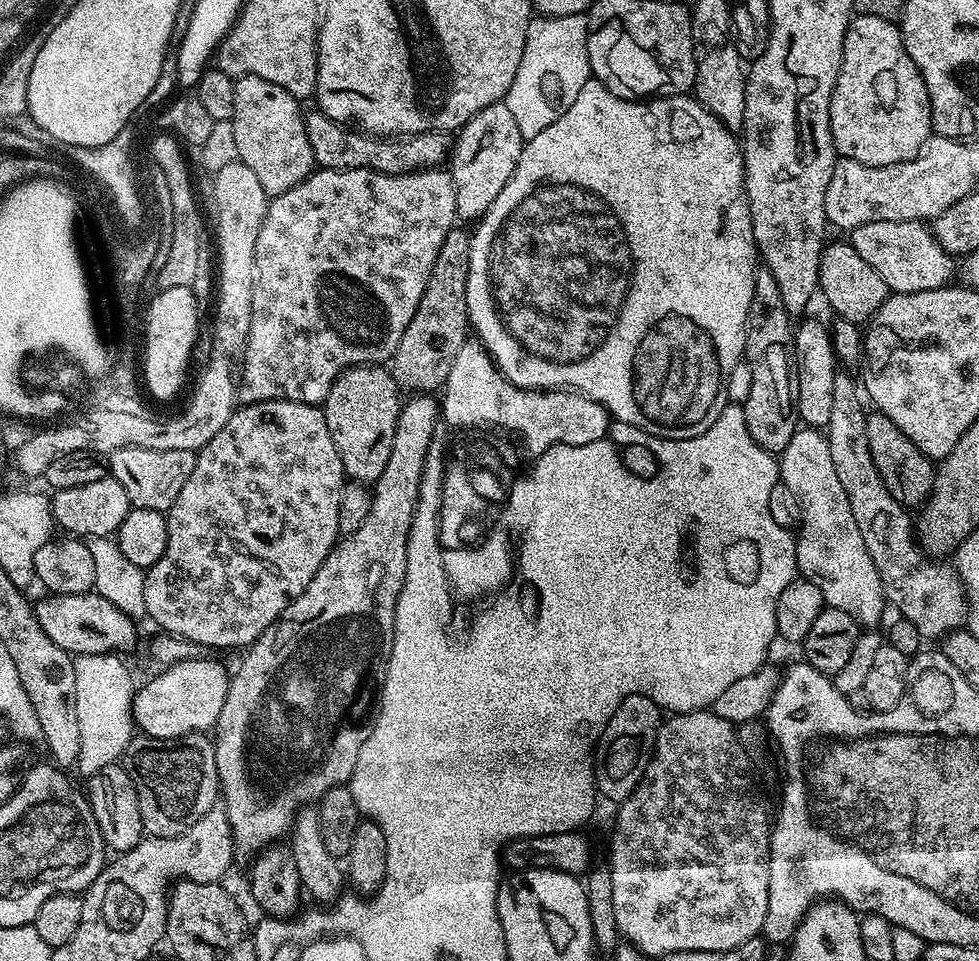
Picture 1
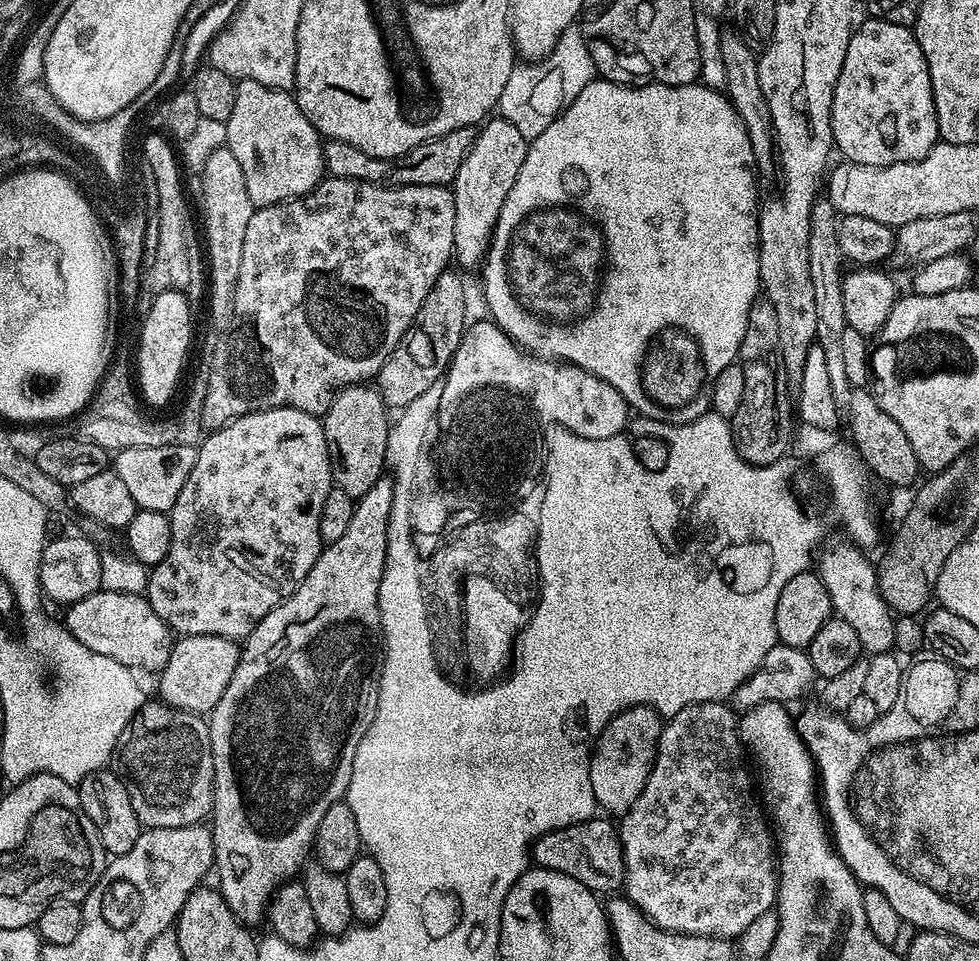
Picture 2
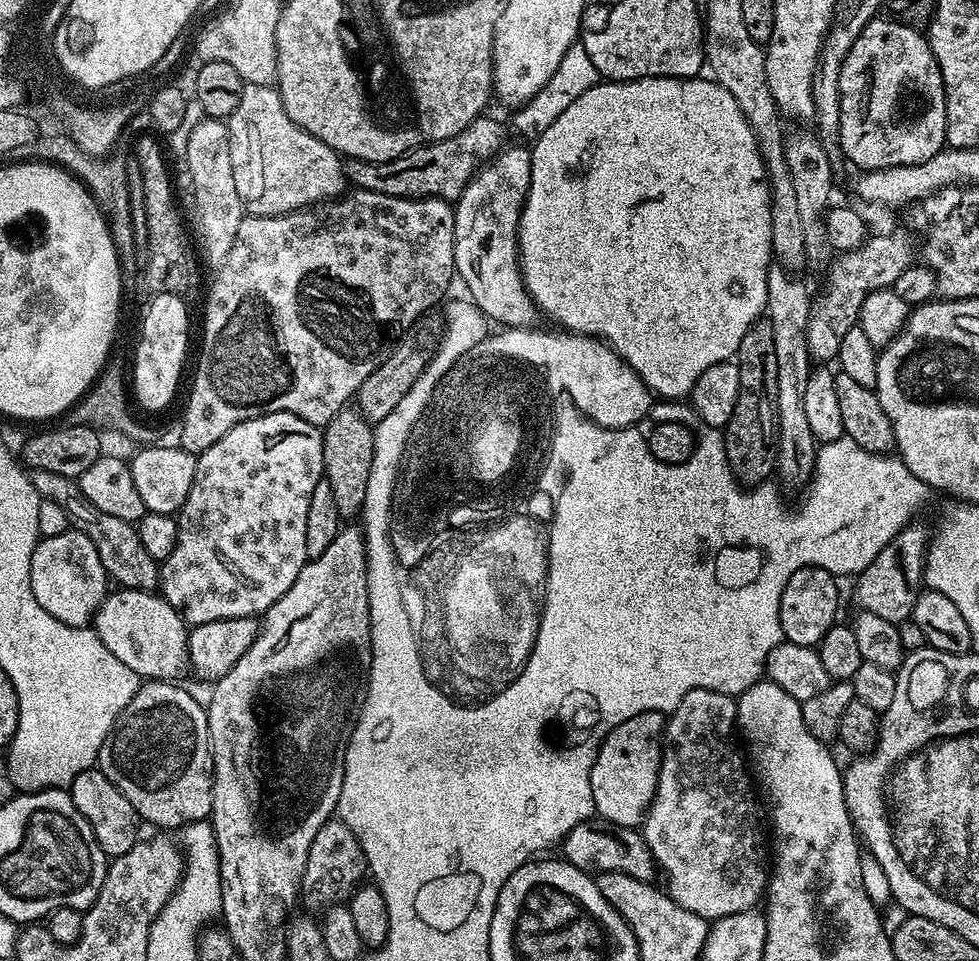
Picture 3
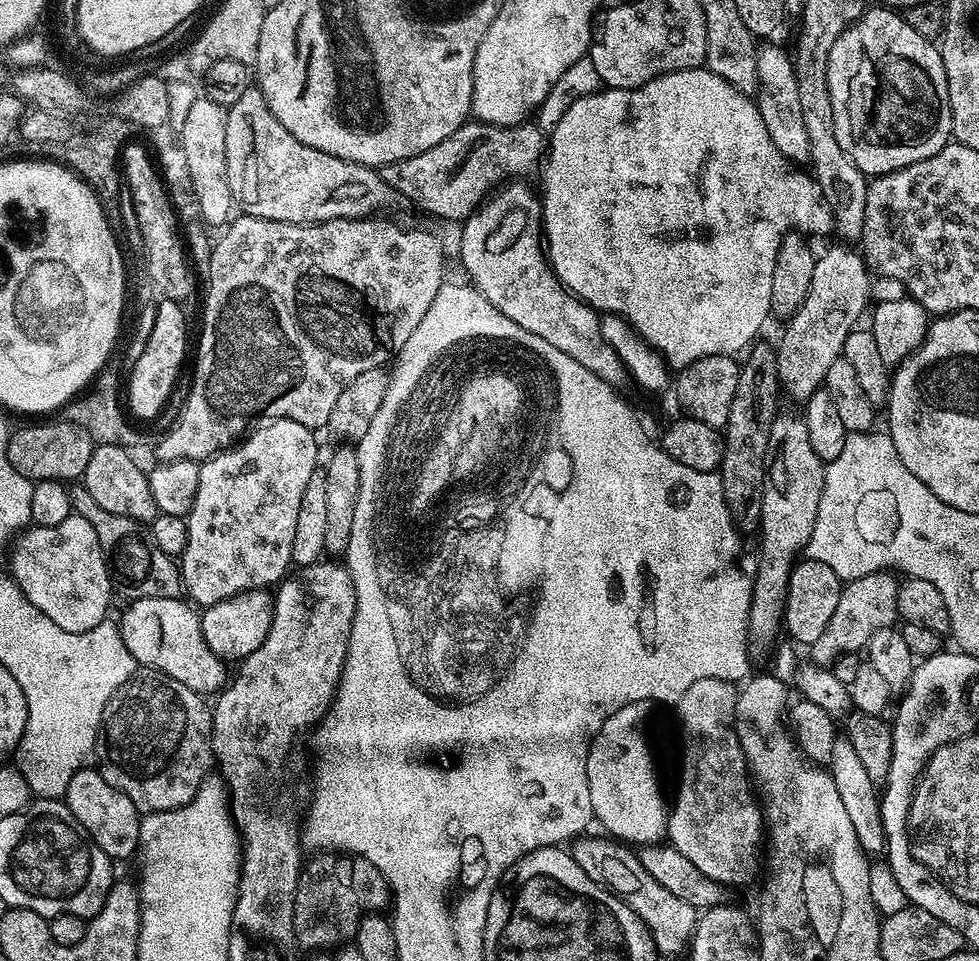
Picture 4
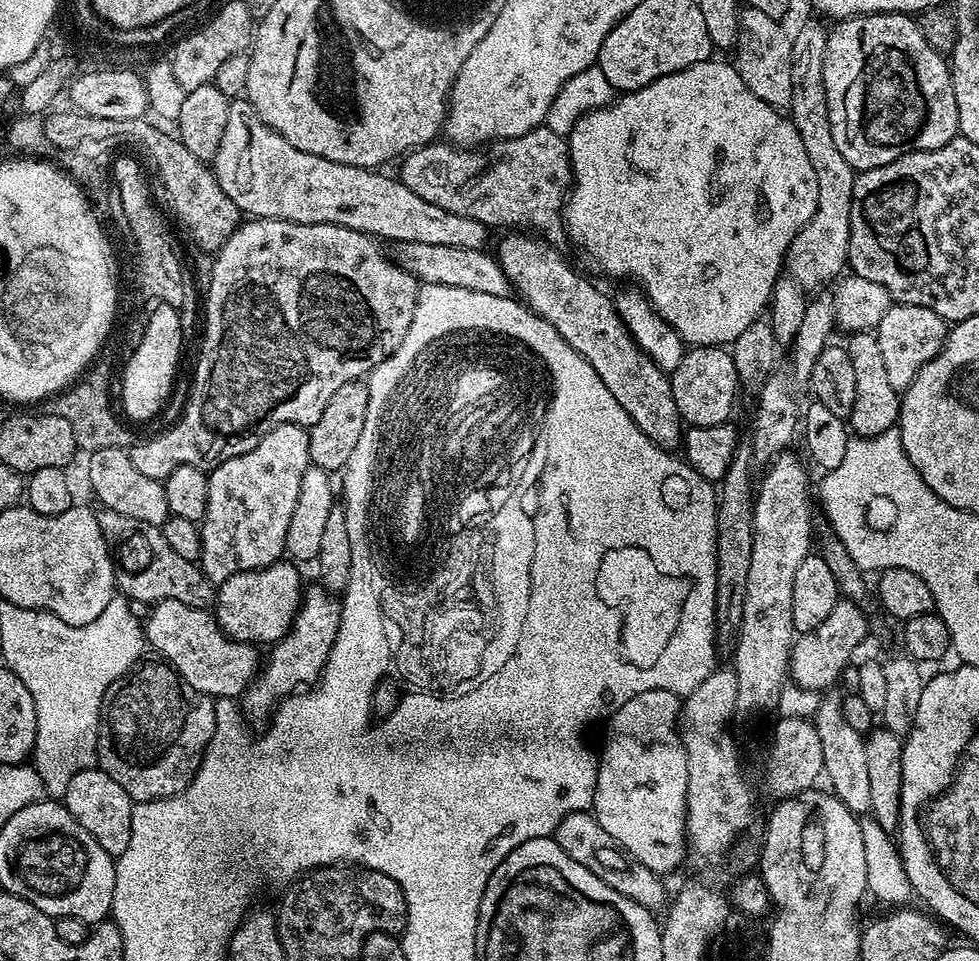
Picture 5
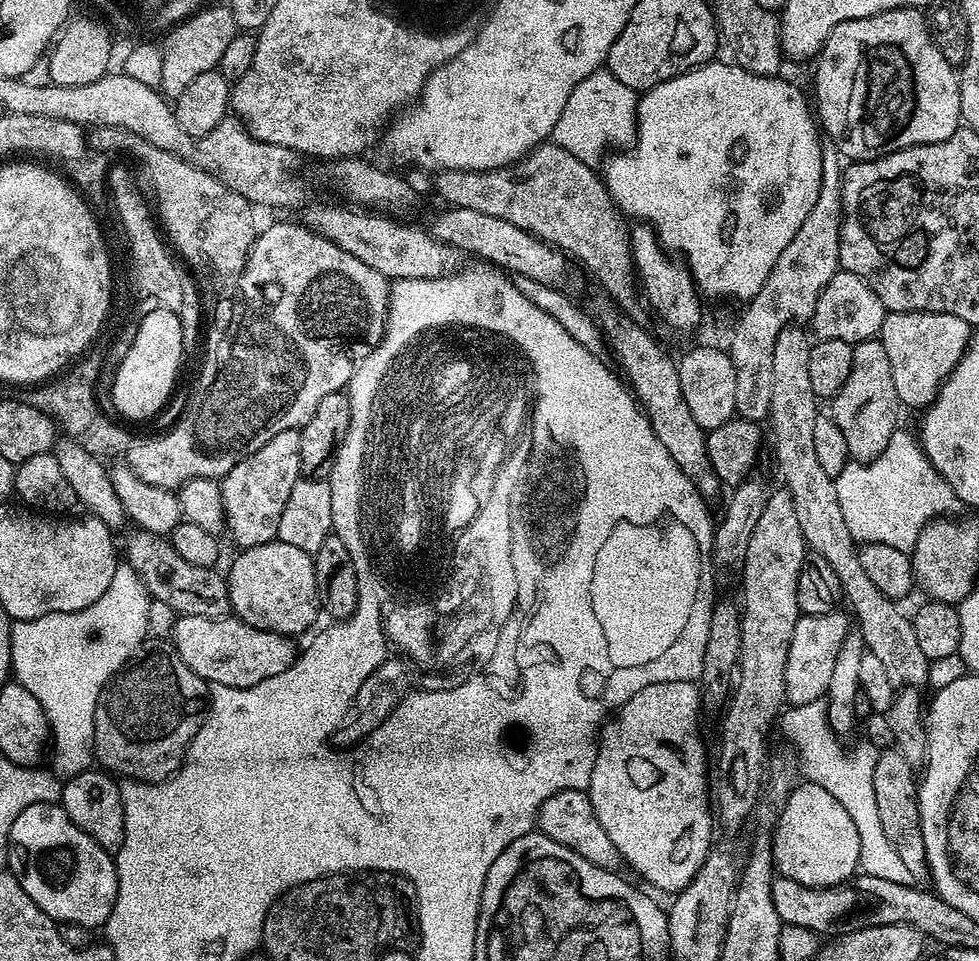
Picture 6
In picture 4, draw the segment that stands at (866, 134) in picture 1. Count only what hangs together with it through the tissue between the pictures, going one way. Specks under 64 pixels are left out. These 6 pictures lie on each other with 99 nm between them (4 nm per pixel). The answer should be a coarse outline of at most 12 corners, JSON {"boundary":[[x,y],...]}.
{"boundary":[[881,6],[830,46],[834,134],[875,178],[953,139],[939,47]]}

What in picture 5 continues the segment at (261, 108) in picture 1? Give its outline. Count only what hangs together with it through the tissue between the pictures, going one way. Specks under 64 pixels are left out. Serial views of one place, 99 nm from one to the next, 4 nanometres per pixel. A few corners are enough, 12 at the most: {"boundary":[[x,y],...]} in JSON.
{"boundary":[[247,98],[214,173],[241,213],[483,249],[486,225],[306,154]]}

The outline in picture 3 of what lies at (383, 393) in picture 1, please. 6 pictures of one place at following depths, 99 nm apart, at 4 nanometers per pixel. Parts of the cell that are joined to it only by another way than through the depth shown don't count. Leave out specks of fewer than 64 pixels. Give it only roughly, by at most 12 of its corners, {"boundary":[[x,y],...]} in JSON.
{"boundary":[[356,410],[323,425],[324,479],[341,518],[364,511],[374,428]]}

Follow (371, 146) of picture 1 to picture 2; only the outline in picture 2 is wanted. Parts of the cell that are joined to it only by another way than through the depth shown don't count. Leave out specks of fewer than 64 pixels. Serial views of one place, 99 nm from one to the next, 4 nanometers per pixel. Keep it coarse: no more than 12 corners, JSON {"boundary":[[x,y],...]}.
{"boundary":[[477,129],[450,130],[395,160],[324,144],[331,178],[448,186]]}

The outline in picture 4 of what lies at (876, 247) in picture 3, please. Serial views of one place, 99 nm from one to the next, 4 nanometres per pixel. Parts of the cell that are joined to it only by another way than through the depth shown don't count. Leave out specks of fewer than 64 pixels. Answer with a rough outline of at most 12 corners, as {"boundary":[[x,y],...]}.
{"boundary":[[855,247],[816,256],[806,302],[778,343],[797,402],[823,385],[870,304]]}

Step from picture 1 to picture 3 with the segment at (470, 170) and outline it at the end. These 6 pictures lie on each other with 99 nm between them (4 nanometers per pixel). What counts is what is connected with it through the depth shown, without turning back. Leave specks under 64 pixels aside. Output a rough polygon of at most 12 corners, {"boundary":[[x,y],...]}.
{"boundary":[[501,148],[454,202],[458,280],[489,321],[538,316],[516,231],[532,154]]}

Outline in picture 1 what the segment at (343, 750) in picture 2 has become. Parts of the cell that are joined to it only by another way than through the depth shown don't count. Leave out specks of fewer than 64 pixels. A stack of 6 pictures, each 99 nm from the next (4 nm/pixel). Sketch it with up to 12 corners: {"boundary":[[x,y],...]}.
{"boundary":[[438,404],[366,522],[243,653],[214,729],[235,851],[347,785]]}

